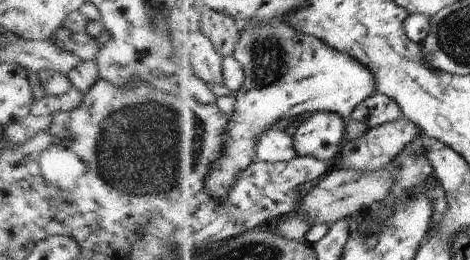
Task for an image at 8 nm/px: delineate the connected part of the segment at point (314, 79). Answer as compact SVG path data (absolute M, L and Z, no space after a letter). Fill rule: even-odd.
M273 20L271 23L267 25L255 25L252 27L243 28L243 33L241 40L239 41L237 50L234 54L245 67L247 73L247 80L245 86L242 88L241 92L237 93L238 103L236 104L236 109L234 113L229 114L229 118L231 120L230 129L227 131L227 135L229 138L227 139L227 144L224 150L224 153L218 157L218 159L212 164L212 168L208 177L206 178L206 188L205 195L207 198L217 198L219 201L223 201L224 199L228 199L232 194L232 190L234 189L234 185L240 180L242 175L252 166L253 156L258 154L258 145L260 144L261 137L264 136L265 133L275 128L277 124L279 124L279 120L288 120L292 121L296 119L297 116L305 116L305 114L315 114L316 112L321 111L333 111L334 113L339 113L342 115L345 120L353 118L354 110L369 97L377 94L377 81L373 71L370 67L365 66L359 59L353 58L348 54L343 54L339 52L336 48L330 47L324 40L320 38L314 37L313 35L303 34L301 31L298 31L294 26L289 25L283 21L275 21Z

